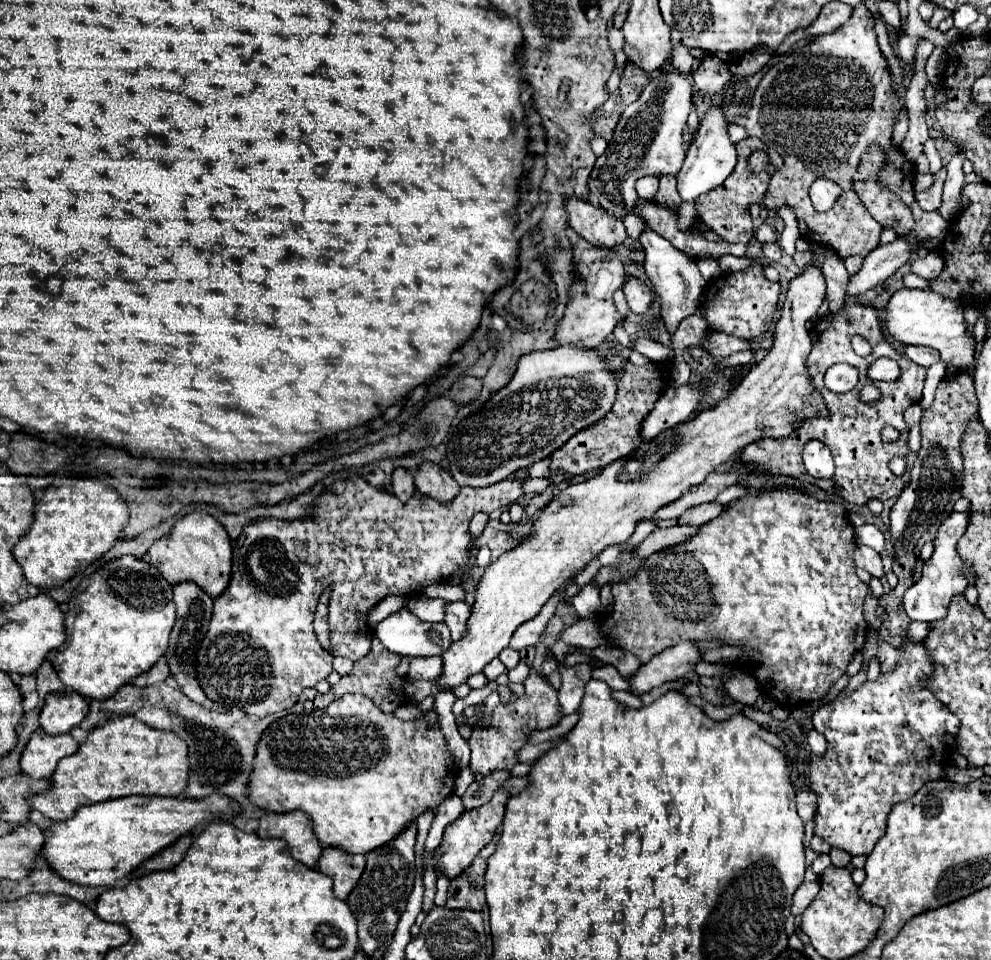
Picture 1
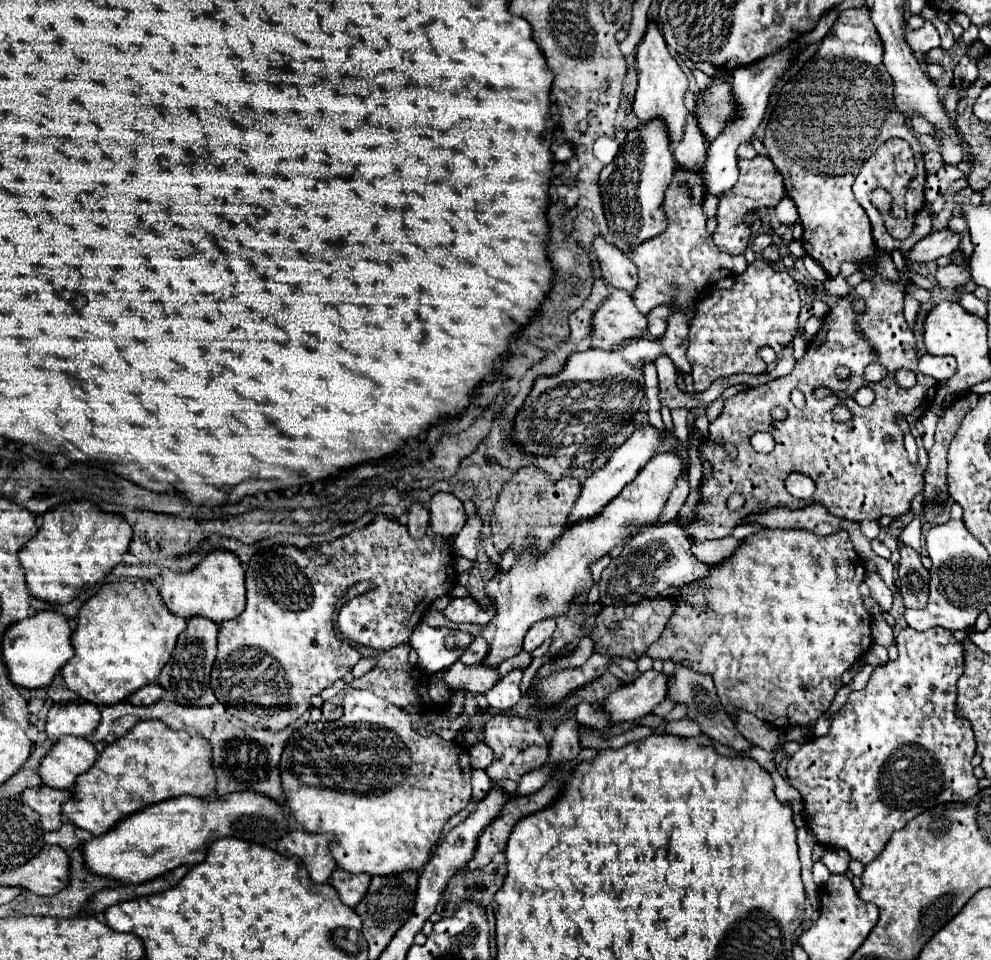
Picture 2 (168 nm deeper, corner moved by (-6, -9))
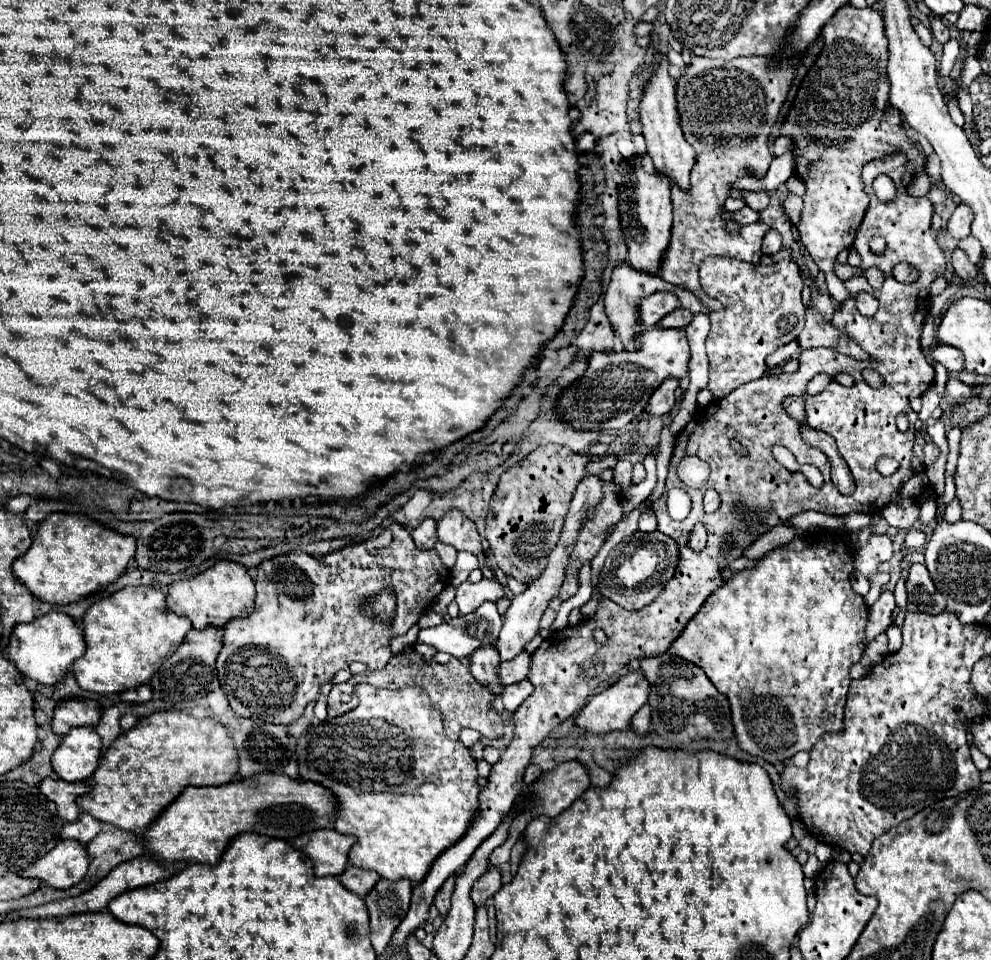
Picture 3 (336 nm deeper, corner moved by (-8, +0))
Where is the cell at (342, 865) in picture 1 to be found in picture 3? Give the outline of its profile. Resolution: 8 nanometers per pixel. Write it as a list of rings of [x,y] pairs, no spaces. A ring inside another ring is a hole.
[[[347,866],[345,872],[339,876],[339,882],[349,888],[349,892],[357,894],[357,896],[365,896],[373,884],[379,880],[379,874],[373,870],[365,870],[365,868],[355,868],[355,866]]]

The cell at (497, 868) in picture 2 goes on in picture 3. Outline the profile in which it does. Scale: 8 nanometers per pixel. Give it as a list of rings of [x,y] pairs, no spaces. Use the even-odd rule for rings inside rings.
[[[451,874],[435,896],[435,906],[443,916],[449,912],[449,906],[451,906],[451,894],[453,894],[453,888],[455,888],[455,878],[457,878],[457,874],[455,876]]]

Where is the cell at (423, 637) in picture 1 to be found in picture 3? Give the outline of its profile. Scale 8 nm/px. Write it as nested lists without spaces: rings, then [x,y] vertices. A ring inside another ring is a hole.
[[[483,602],[475,612],[467,614],[467,616],[457,616],[451,622],[443,622],[435,628],[421,630],[417,636],[417,642],[429,644],[437,652],[447,652],[455,658],[467,658],[469,652],[473,652],[473,648],[479,648],[485,644],[495,644],[499,630],[501,630],[501,616],[497,612],[497,606],[493,602]]]

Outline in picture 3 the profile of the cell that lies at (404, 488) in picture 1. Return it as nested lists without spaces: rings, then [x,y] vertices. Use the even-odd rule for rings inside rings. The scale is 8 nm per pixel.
[[[425,518],[417,528],[413,528],[411,536],[413,536],[417,548],[421,548],[421,550],[431,550],[433,544],[437,542],[435,520],[433,520],[433,518]]]

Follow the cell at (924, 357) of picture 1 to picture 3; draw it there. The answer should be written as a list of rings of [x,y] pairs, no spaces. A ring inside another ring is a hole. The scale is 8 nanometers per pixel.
[[[937,344],[933,350],[931,350],[933,358],[945,366],[949,372],[961,372],[963,370],[963,354],[959,348],[953,348],[953,346],[945,346],[945,344]]]

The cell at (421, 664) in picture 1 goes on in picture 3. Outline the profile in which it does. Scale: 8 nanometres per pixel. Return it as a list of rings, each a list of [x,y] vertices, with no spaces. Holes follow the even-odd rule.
[[[521,652],[509,662],[499,664],[499,680],[501,684],[515,684],[525,680],[529,674],[529,652]]]

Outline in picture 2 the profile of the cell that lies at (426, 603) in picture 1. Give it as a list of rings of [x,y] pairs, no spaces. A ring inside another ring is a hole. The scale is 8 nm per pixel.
[[[471,597],[451,599],[451,603],[443,611],[443,615],[453,623],[479,623],[479,625],[485,625],[487,621],[491,621],[489,613],[481,611],[477,601],[471,599]]]

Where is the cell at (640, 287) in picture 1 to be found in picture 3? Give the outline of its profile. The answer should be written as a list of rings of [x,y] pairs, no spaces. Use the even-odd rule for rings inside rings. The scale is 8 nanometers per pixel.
[[[675,308],[673,312],[669,312],[667,316],[663,316],[657,326],[661,328],[685,328],[689,324],[689,320],[693,318],[693,314],[685,308]]]

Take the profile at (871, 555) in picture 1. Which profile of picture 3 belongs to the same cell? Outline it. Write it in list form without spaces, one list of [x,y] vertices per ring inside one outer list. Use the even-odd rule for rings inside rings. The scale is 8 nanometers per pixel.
[[[883,590],[879,600],[869,606],[869,624],[867,624],[867,632],[865,632],[865,646],[879,634],[879,632],[885,632],[893,620],[891,620],[891,614],[895,610],[895,598],[893,598],[893,592],[891,590]]]

